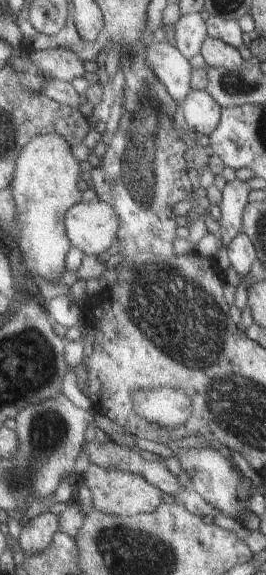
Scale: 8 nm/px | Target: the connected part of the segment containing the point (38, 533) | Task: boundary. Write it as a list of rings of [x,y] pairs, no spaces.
[[[44,511],[23,526],[18,543],[25,554],[35,554],[47,549],[59,529],[59,516]]]

